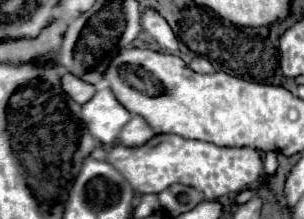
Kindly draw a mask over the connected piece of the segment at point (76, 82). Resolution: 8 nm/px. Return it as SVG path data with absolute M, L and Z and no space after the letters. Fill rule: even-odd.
M65 72L63 74L63 90L77 102L77 104L85 104L87 100L91 100L91 96L97 92L97 88L85 80L79 80L77 76Z

